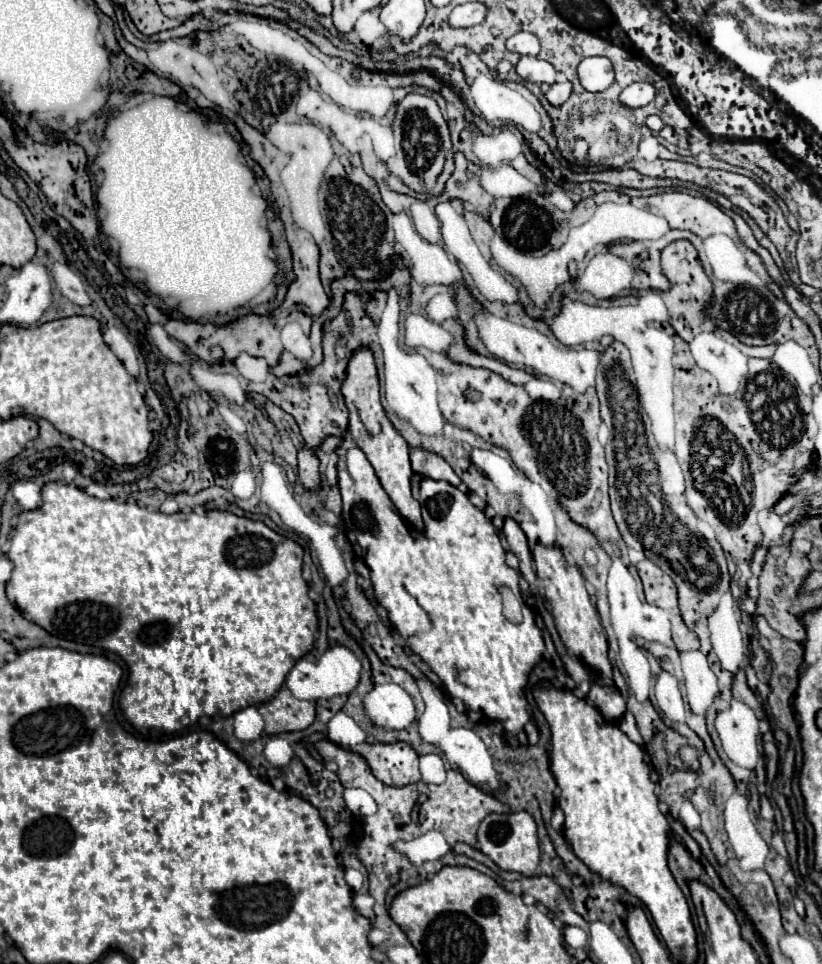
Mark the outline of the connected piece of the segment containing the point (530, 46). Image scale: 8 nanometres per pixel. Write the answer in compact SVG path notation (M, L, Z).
M516 32L514 36L508 38L506 48L510 52L518 52L520 56L538 56L540 52L540 42L534 34L530 32Z

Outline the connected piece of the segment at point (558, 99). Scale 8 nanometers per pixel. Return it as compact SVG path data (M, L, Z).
M568 80L554 82L554 84L542 84L540 88L542 88L544 96L548 98L548 102L554 104L554 106L564 104L570 98L570 94L572 94L572 84Z

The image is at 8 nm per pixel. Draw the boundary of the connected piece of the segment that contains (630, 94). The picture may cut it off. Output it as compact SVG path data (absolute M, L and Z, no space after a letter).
M634 82L622 90L620 102L628 108L640 108L650 104L654 96L656 96L656 88L650 82Z

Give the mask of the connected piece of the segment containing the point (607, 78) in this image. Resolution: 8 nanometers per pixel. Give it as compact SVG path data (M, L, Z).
M588 56L578 64L578 78L588 92L600 92L614 82L614 68L606 56Z

